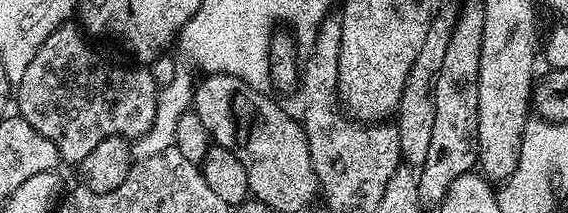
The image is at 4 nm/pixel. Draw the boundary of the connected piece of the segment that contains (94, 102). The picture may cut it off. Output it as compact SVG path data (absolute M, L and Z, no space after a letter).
M63 24L54 29L48 36L48 40L44 40L44 44L40 46L36 52L36 56L32 56L32 64L28 64L28 68L24 68L24 76L16 84L16 110L17 113L26 110L26 114L30 114L30 118L34 118L34 122L38 122L38 126L42 126L42 130L46 130L46 136L50 134L50 122L98 122L98 126L94 126L94 130L98 130L98 138L125 138L133 140L140 137L144 132L148 132L148 128L152 128L152 120L156 116L156 104L158 103L159 83L154 83L154 78L149 74L149 69L138 68L142 70L129 70L126 66L113 66L110 62L105 62L92 47L89 46L87 35L83 33L77 25Z

